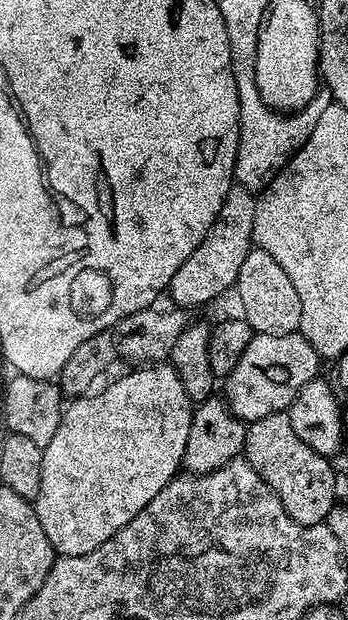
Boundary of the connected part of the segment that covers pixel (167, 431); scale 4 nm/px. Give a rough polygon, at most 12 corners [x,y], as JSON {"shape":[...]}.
{"shape":[[145,365],[66,406],[41,452],[58,556],[119,533],[175,478],[194,404]]}

